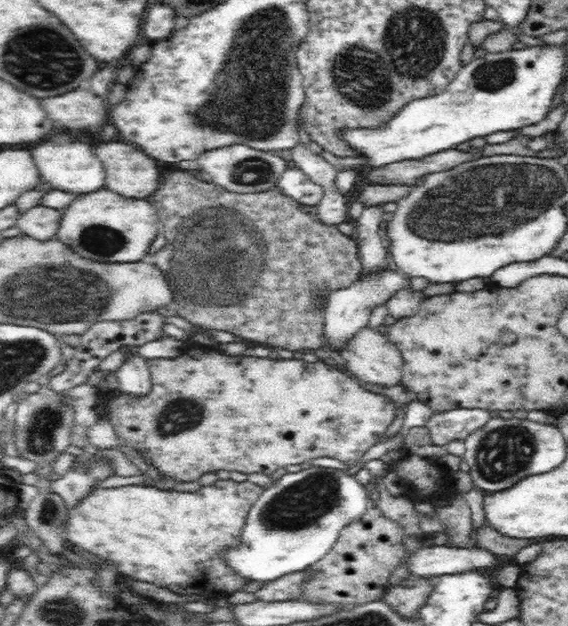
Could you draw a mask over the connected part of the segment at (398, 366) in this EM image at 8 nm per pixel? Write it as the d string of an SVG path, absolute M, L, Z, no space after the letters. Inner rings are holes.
M363 328L343 357L347 360L348 372L357 381L381 386L381 389L402 384L405 360L386 334Z

